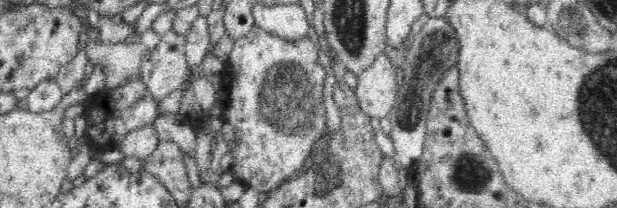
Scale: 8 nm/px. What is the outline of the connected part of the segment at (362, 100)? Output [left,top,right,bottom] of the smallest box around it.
[354,52,398,118]

